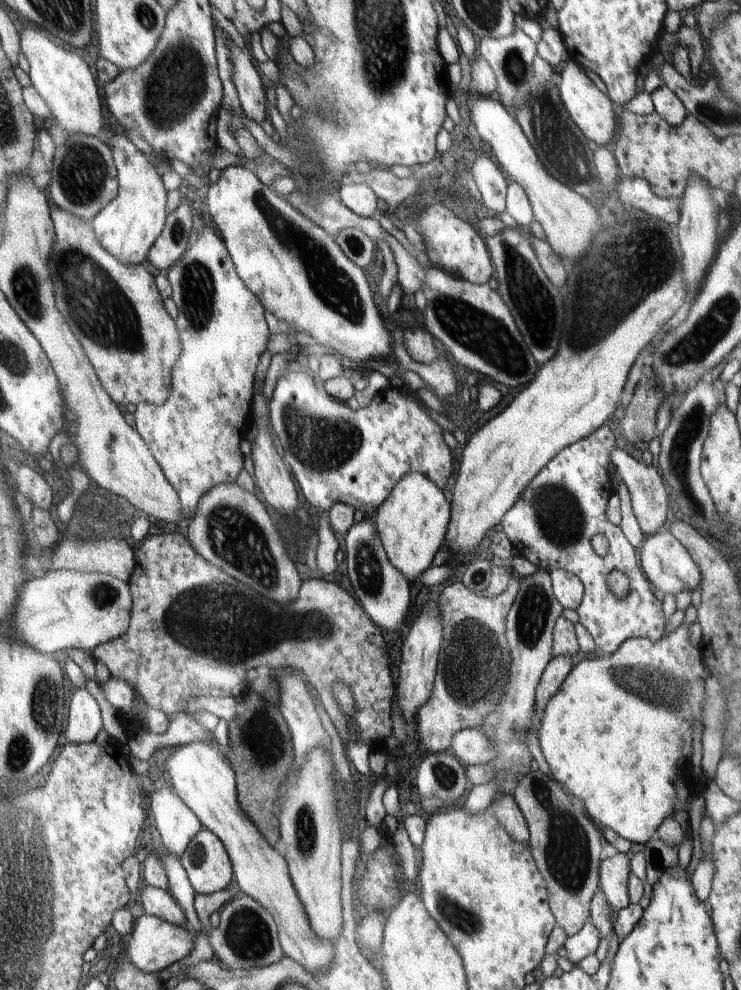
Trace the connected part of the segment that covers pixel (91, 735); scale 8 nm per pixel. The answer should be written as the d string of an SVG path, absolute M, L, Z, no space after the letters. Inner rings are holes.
M76 687L68 710L68 726L64 731L68 742L93 743L102 732L102 712L86 687Z

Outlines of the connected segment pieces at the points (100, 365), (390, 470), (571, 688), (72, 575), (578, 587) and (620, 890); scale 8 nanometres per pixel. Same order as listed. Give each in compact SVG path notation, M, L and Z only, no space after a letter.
M51 205L55 243L48 259L50 276L55 288L58 310L64 315L76 340L84 349L102 388L116 405L133 406L152 403L160 406L170 396L172 369L180 358L183 346L178 338L175 320L163 305L155 277L145 265L125 265L108 254L98 242L87 221Z
M291 367L278 379L269 402L271 428L280 440L283 460L290 464L306 502L326 512L334 503L346 503L354 510L362 510L365 517L373 517L402 476L414 471L444 490L448 477L454 475L452 450L444 442L442 429L414 402L408 390L386 388L374 396L369 406L353 410L344 401L332 398L324 387L317 388L312 379L309 371Z
M698 596L696 601L685 610L682 624L677 629L665 634L659 641L654 642L644 637L628 639L611 655L584 660L572 667L560 685L560 690L548 701L539 728L539 743L549 766L549 774L566 788L570 796L578 796L584 802L584 812L594 824L611 828L616 834L619 834L623 839L628 839L631 843L636 842L636 844L645 845L650 839L655 838L661 822L675 814L679 803L676 799L674 781L678 778L684 778L687 781L688 778L687 770L691 764L692 756L692 724L695 720L699 720L704 727L702 704L707 702L704 687L705 680L711 672L703 661L703 652L700 647L694 646L690 642L690 630L688 629L693 623L697 623L697 598Z
M74 569L48 570L43 578L29 576L19 592L13 612L13 635L42 652L53 655L68 649L91 651L99 644L120 638L128 629L133 605L129 583L115 576Z
M550 571L553 593L561 607L576 610L583 601L584 587L580 579L570 571Z
M624 853L603 860L599 868L601 892L612 911L626 908L631 902L628 894L628 877L631 873L630 859Z

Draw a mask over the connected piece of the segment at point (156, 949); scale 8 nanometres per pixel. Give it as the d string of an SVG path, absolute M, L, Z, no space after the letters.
M143 915L134 923L132 939L126 948L131 963L145 973L158 973L173 962L182 961L194 950L197 932L186 921L185 925L170 924L156 915Z

